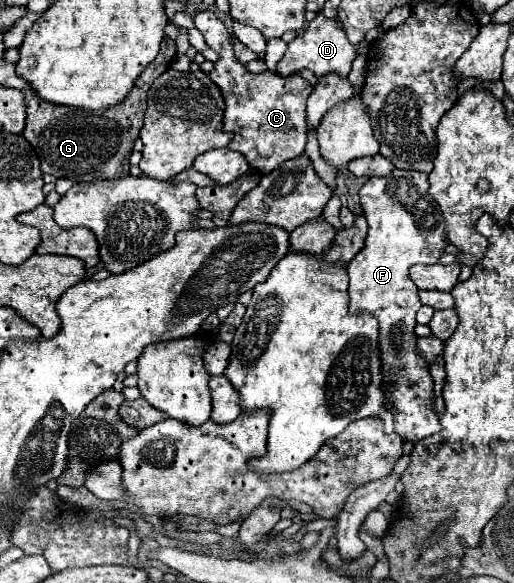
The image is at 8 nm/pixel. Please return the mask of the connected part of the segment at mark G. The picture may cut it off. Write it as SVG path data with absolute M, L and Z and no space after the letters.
M165 37L159 49L159 55L137 77L127 99L123 99L121 103L109 109L85 111L85 109L67 107L67 105L55 105L55 103L43 101L33 91L33 87L27 87L25 89L27 125L25 125L23 137L37 151L41 159L41 171L53 177L73 179L75 183L97 181L97 179L119 179L119 177L129 175L129 155L133 151L133 141L139 137L139 131L143 125L147 91L151 83L161 73L167 71L175 53L177 53L175 41Z

